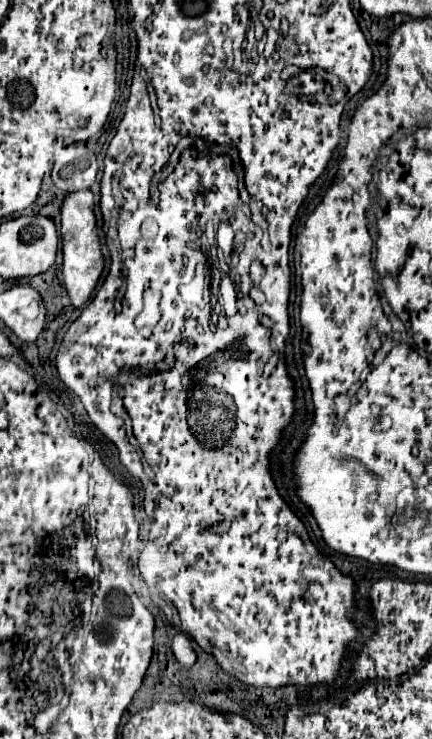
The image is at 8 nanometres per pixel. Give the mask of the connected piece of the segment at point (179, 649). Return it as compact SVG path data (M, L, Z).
M186 634L174 636L174 640L172 640L172 650L174 650L174 656L176 656L176 660L180 662L182 668L190 670L190 668L196 664L196 650L194 650L194 646L192 646L192 642L188 640Z

